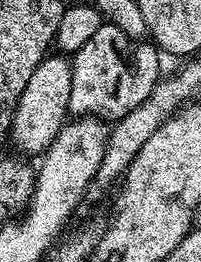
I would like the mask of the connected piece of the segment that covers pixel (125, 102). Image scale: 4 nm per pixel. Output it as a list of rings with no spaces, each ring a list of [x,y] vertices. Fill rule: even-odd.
[[[103,24],[99,32],[95,32],[95,36],[91,36],[91,40],[87,40],[87,44],[83,44],[83,48],[79,48],[79,52],[72,55],[70,115],[102,120],[116,120],[127,116],[127,112],[139,108],[139,104],[143,104],[143,100],[151,96],[151,88],[155,88],[155,84],[163,74],[161,59],[162,55],[152,41],[134,40],[127,36],[127,32]]]

